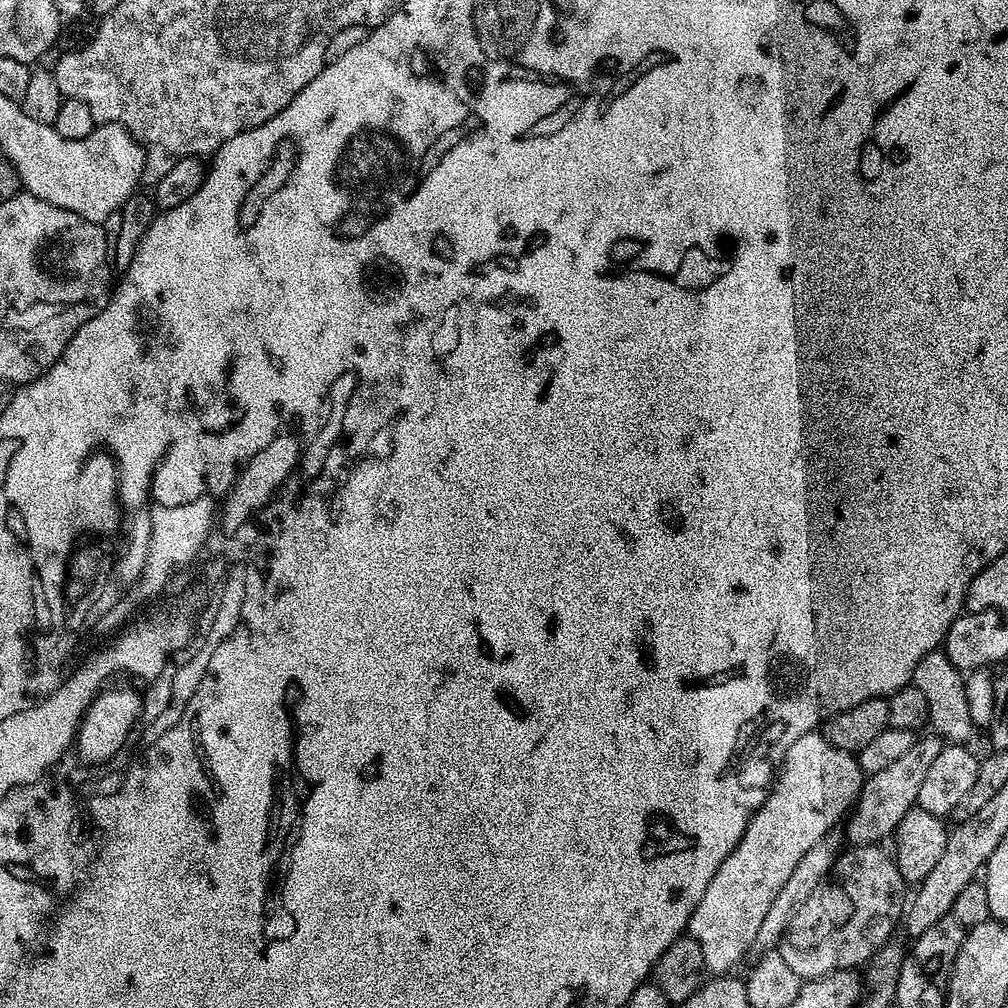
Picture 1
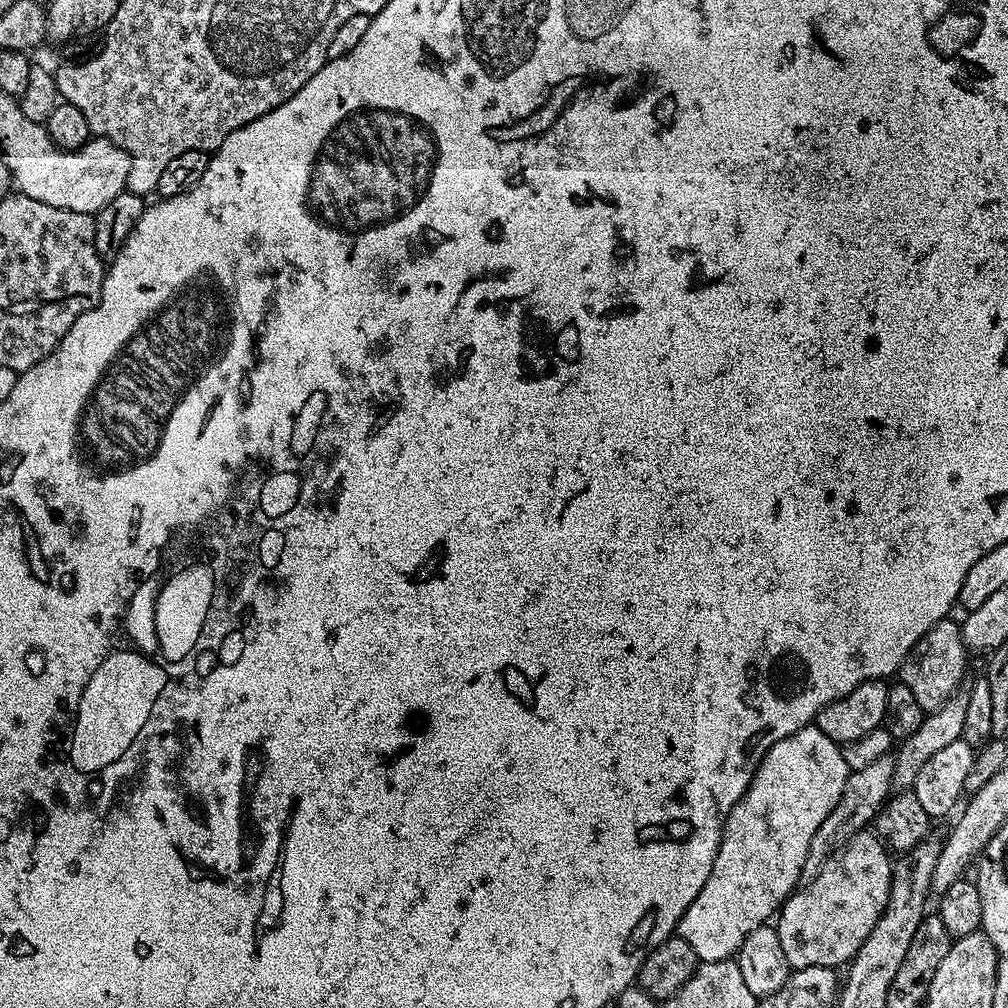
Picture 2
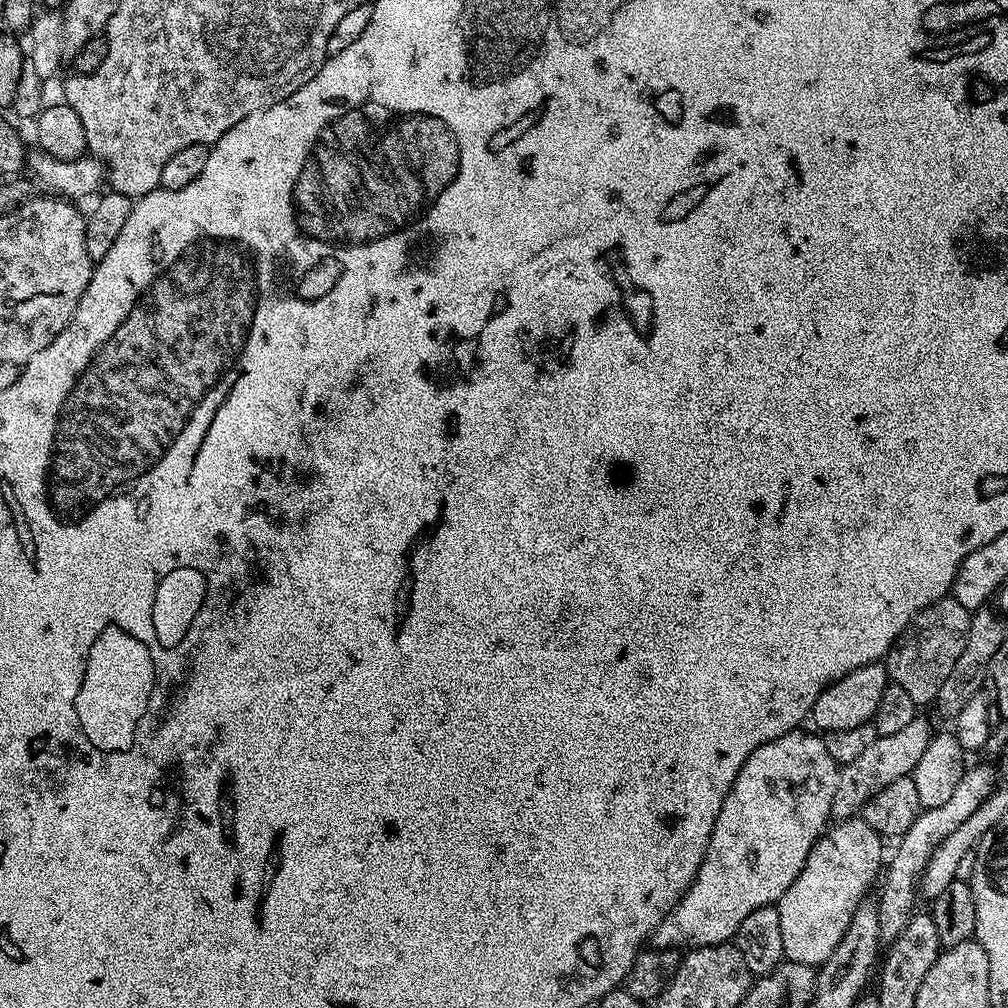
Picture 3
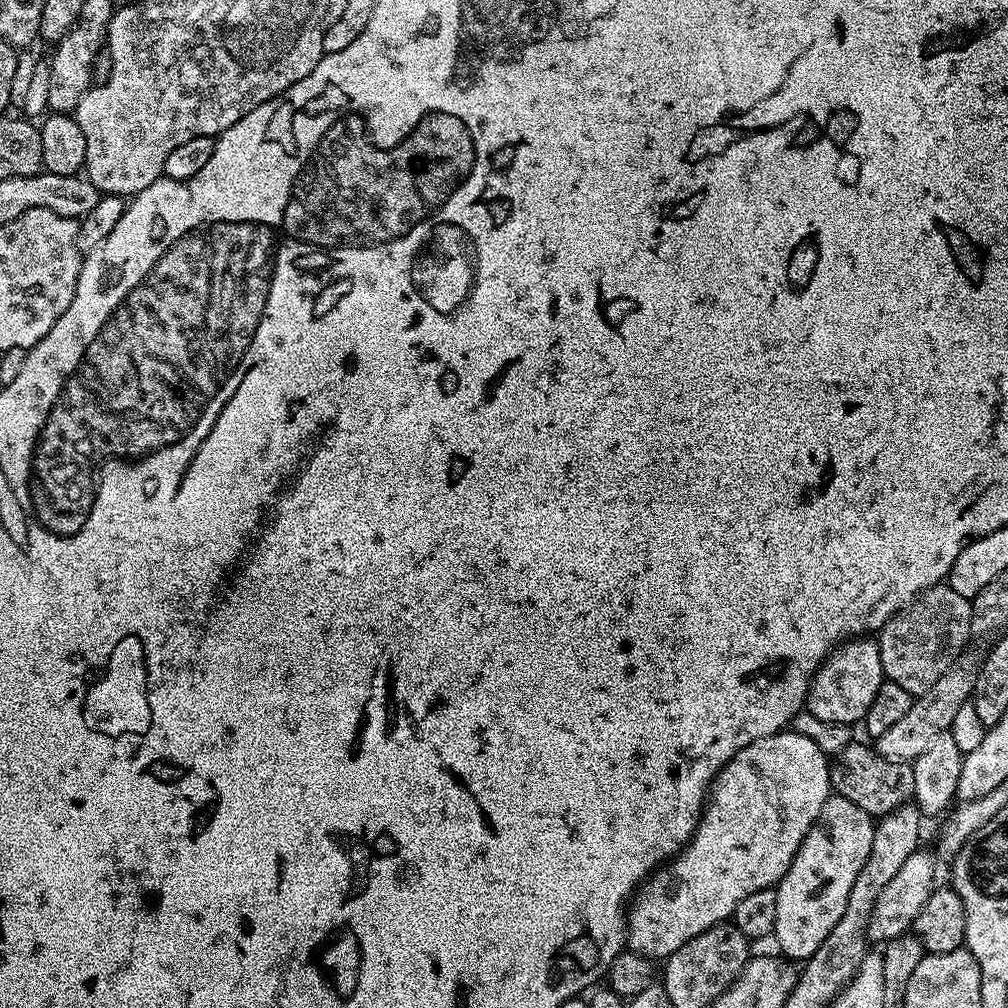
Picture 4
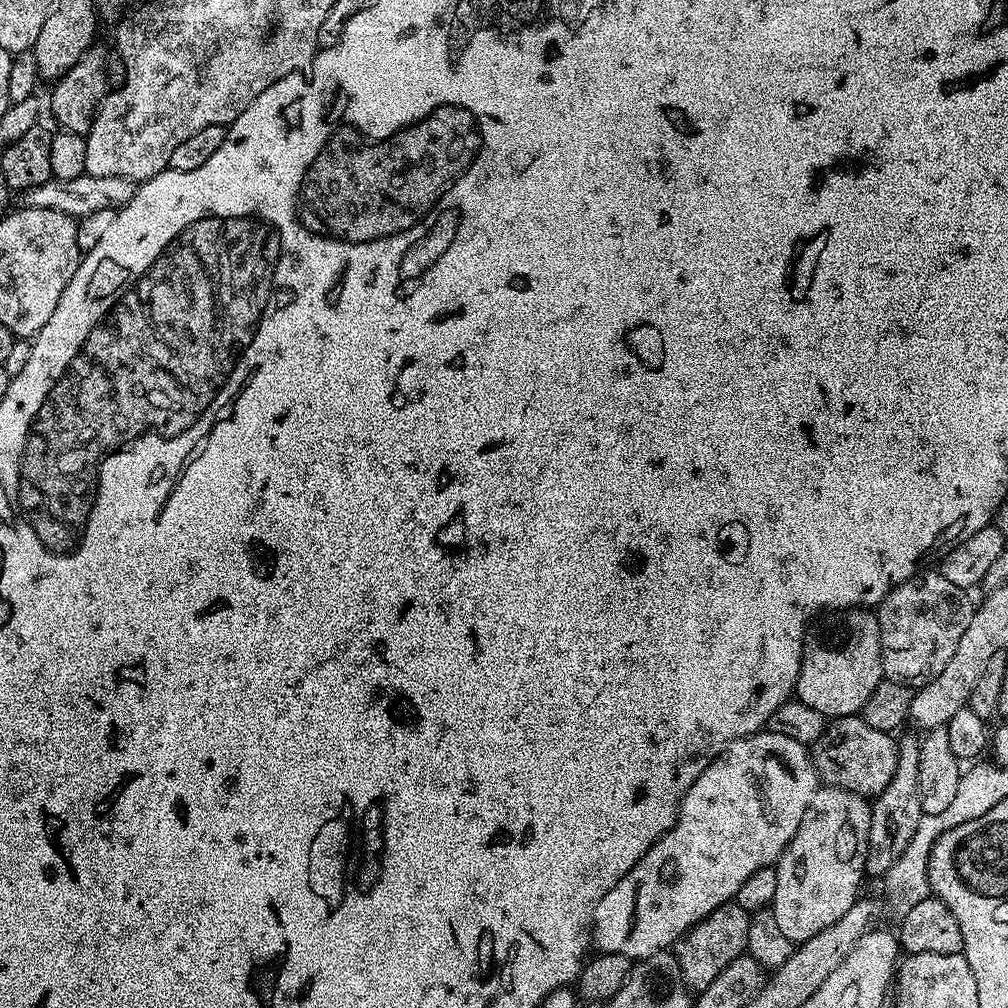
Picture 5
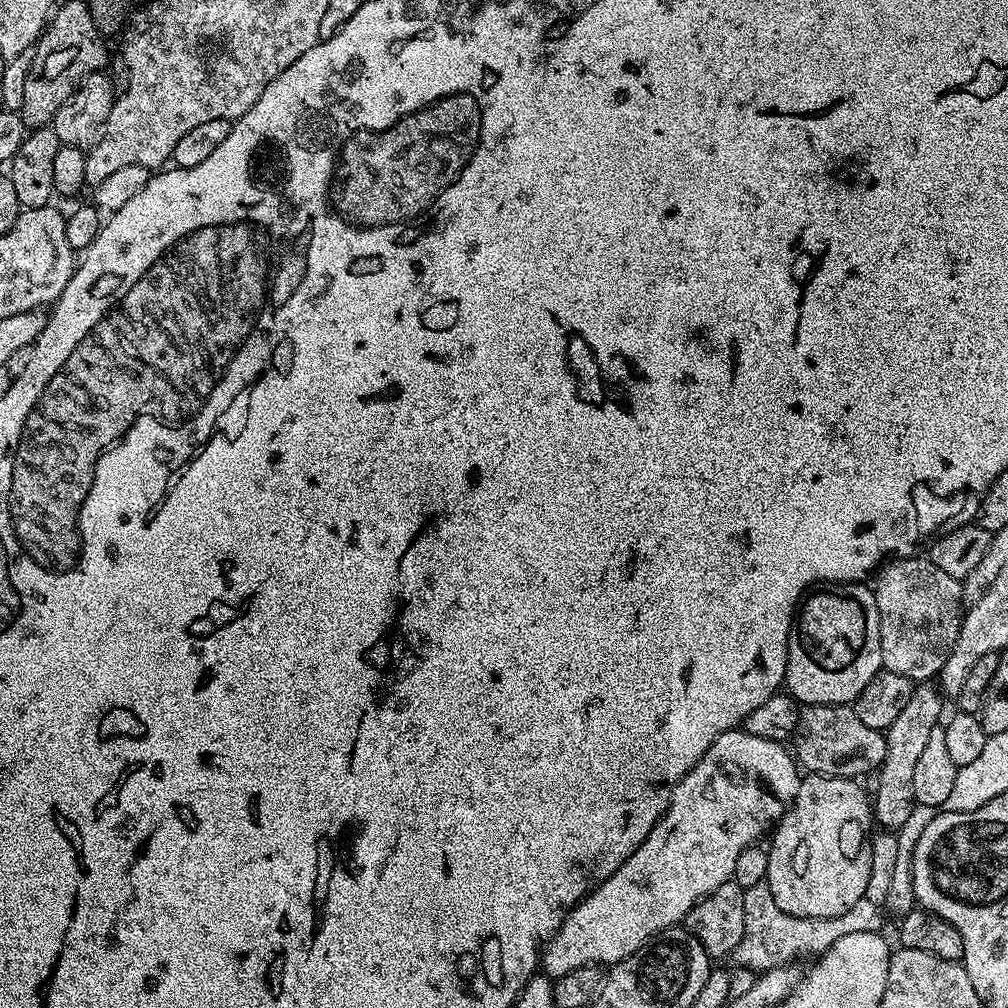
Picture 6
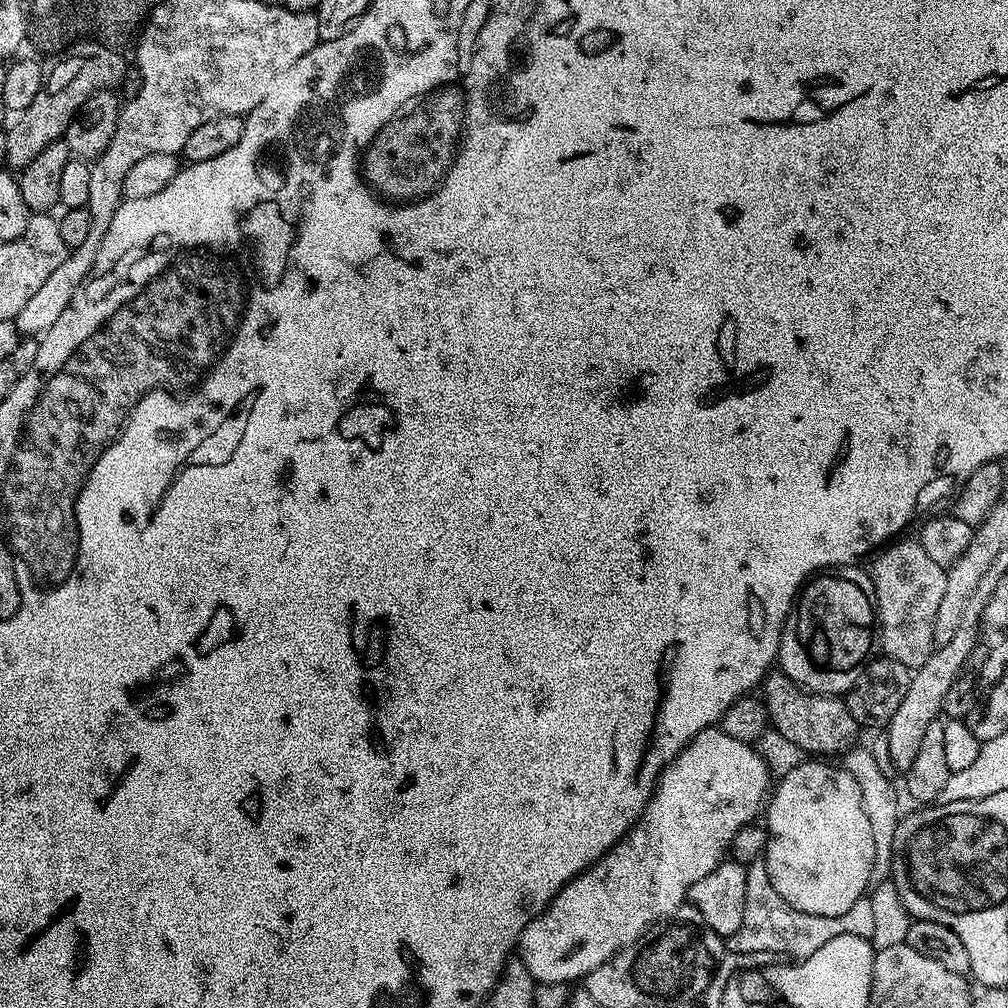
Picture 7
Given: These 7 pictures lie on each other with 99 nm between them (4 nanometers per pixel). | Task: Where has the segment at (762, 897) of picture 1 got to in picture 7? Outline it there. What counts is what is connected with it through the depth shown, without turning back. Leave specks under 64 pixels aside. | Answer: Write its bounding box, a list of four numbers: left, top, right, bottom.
[518,726,770,985]

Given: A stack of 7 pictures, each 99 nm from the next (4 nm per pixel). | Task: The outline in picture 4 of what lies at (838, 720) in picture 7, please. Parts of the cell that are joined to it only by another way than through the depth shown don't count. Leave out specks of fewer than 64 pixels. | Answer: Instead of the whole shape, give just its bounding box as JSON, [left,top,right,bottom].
[830,742,914,818]

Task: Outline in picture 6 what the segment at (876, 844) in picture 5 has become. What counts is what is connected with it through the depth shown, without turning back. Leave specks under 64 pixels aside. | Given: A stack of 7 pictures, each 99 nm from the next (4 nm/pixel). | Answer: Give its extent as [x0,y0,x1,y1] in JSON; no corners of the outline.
[874,683,945,830]

